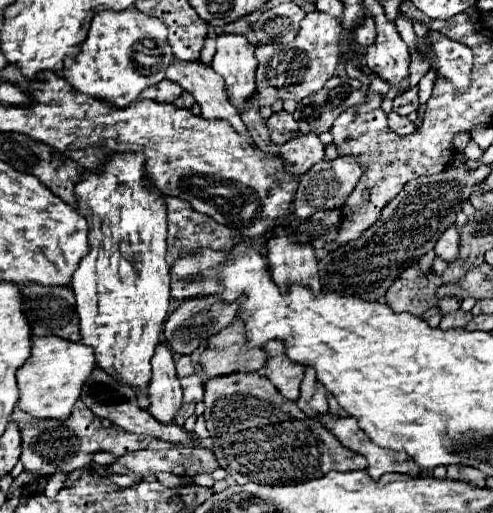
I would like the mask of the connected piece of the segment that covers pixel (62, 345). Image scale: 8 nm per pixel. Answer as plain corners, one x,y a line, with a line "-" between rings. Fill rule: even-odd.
38,337
32,341
32,355
16,371
20,399
18,407
36,419
66,419
80,397
82,385
94,369
92,347
62,337

